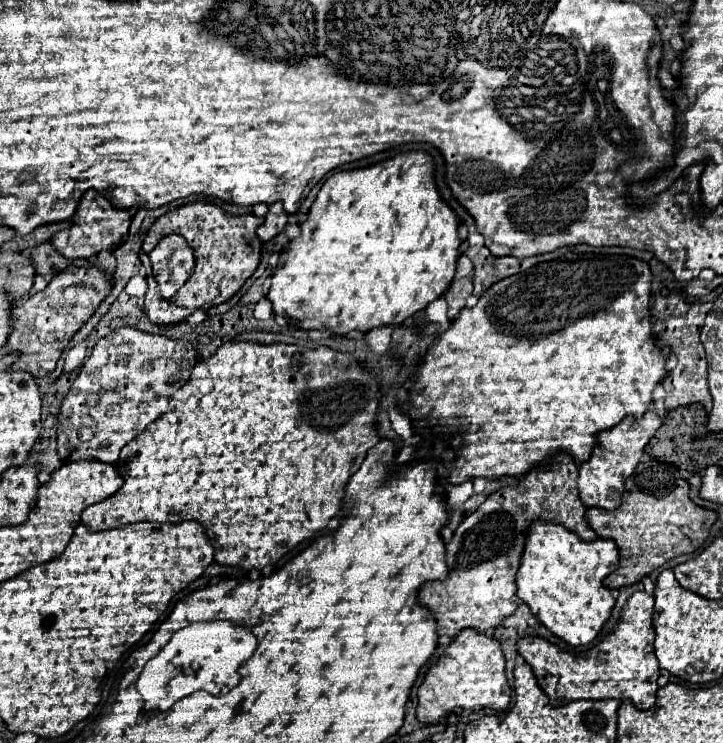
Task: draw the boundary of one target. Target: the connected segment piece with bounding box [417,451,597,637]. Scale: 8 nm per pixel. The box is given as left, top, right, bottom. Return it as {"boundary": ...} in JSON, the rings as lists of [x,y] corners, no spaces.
{"boundary":[[[565,451],[553,455],[545,463],[545,469],[535,465],[533,471],[517,481],[517,485],[507,485],[491,493],[485,503],[455,529],[453,539],[445,545],[449,565],[447,579],[429,581],[419,587],[417,599],[433,613],[437,633],[455,637],[457,631],[467,627],[479,633],[497,627],[517,609],[515,575],[521,563],[527,527],[535,519],[555,521],[583,541],[593,541],[597,535],[585,521],[585,511],[577,491],[577,463]]]}

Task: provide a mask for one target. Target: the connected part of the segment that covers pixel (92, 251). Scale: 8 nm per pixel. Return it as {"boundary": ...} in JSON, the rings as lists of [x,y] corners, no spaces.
{"boundary":[[[89,189],[81,199],[81,209],[77,209],[77,219],[73,221],[73,225],[53,235],[51,243],[57,245],[57,251],[61,251],[61,255],[65,255],[67,259],[87,259],[91,255],[97,255],[99,251],[117,247],[127,235],[129,225],[131,225],[131,213],[127,209],[113,207],[103,195]]]}

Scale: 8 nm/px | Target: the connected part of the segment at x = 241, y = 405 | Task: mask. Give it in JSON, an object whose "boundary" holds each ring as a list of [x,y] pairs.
{"boundary":[[[231,341],[217,349],[217,353],[193,367],[189,383],[173,395],[169,411],[161,415],[153,425],[149,425],[137,439],[121,449],[121,457],[115,463],[117,473],[123,477],[123,487],[111,495],[109,499],[91,505],[83,511],[81,523],[91,531],[105,531],[117,529],[127,523],[139,521],[155,521],[155,523],[179,523],[179,521],[197,521],[203,529],[207,539],[213,543],[215,549],[215,563],[239,567],[239,569],[263,569],[267,563],[277,563],[285,553],[295,549],[303,539],[309,539],[313,533],[321,531],[329,519],[341,509],[345,487],[349,477],[357,473],[359,465],[363,463],[367,451],[379,443],[379,435],[375,431],[375,411],[379,403],[379,387],[371,373],[367,373],[361,365],[355,363],[353,355],[345,355],[327,347],[321,349],[305,349],[297,345],[259,345],[259,343],[245,343],[245,341]]]}

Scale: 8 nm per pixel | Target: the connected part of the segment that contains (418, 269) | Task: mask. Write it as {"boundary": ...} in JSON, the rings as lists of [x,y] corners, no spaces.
{"boundary":[[[425,151],[399,153],[383,163],[373,165],[373,167],[353,169],[353,171],[337,171],[335,175],[331,175],[325,181],[315,203],[311,205],[307,221],[301,225],[301,235],[291,239],[291,243],[283,249],[283,253],[279,257],[277,269],[271,277],[271,287],[269,287],[267,299],[273,305],[273,315],[297,319],[301,323],[301,329],[305,329],[305,331],[331,329],[335,335],[343,335],[343,333],[351,333],[351,331],[367,333],[367,331],[371,331],[375,327],[383,327],[383,325],[399,325],[405,319],[413,317],[417,311],[425,309],[431,301],[435,301],[437,297],[441,297],[447,291],[447,287],[451,285],[453,275],[455,275],[455,267],[457,267],[457,259],[459,259],[459,245],[461,245],[461,241],[457,237],[457,217],[449,209],[449,205],[439,197],[435,181],[433,181],[433,159]]]}

